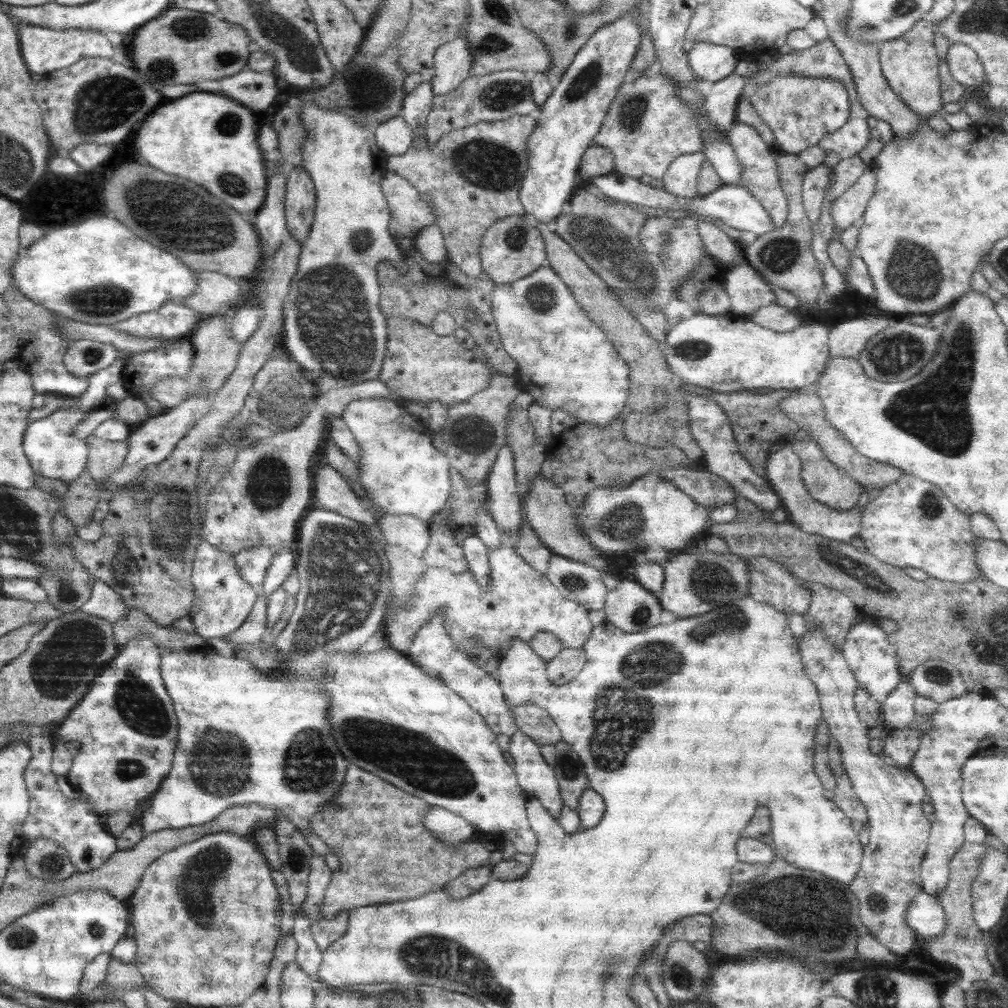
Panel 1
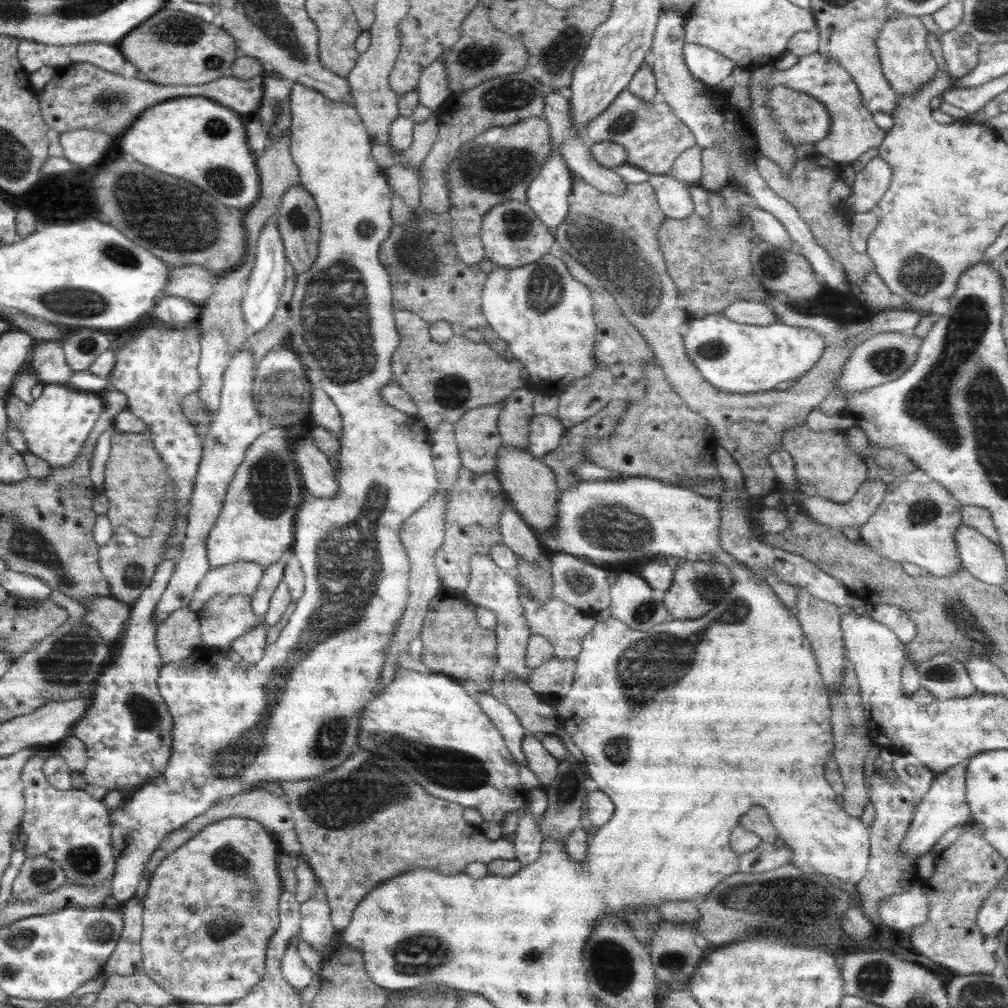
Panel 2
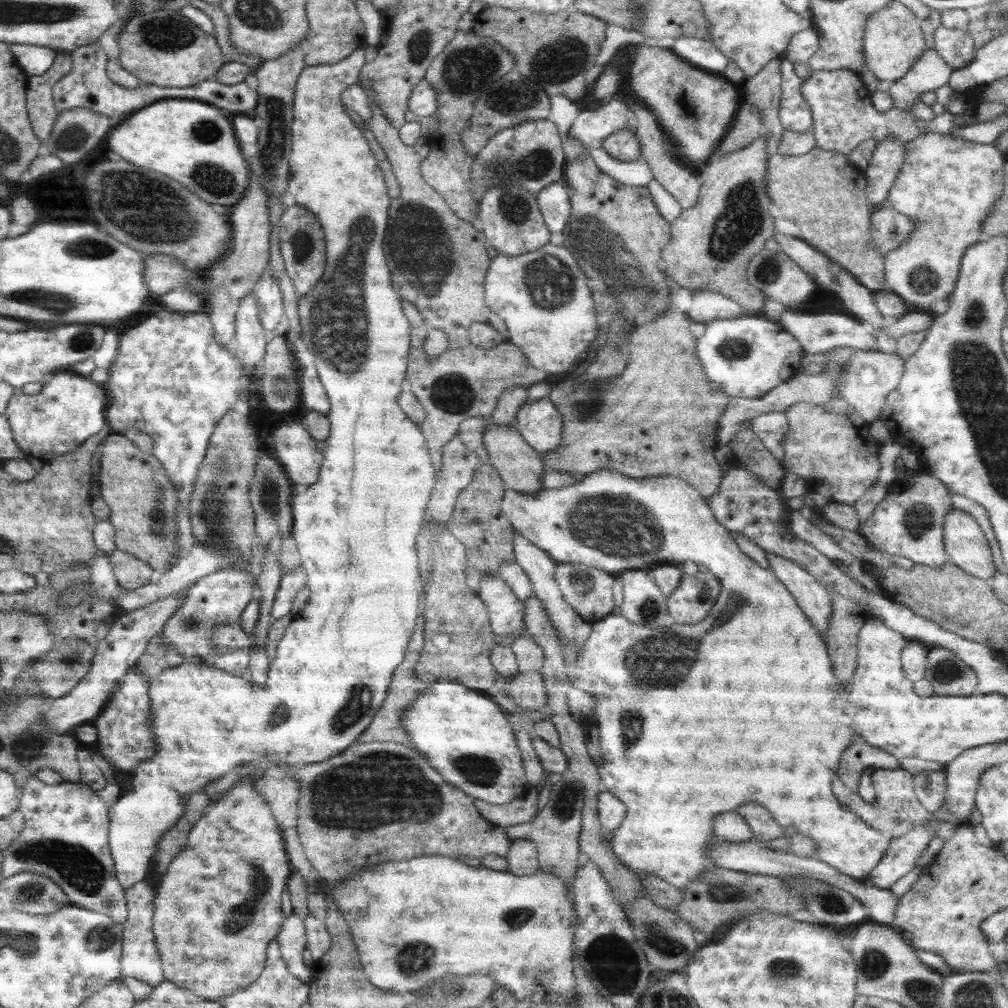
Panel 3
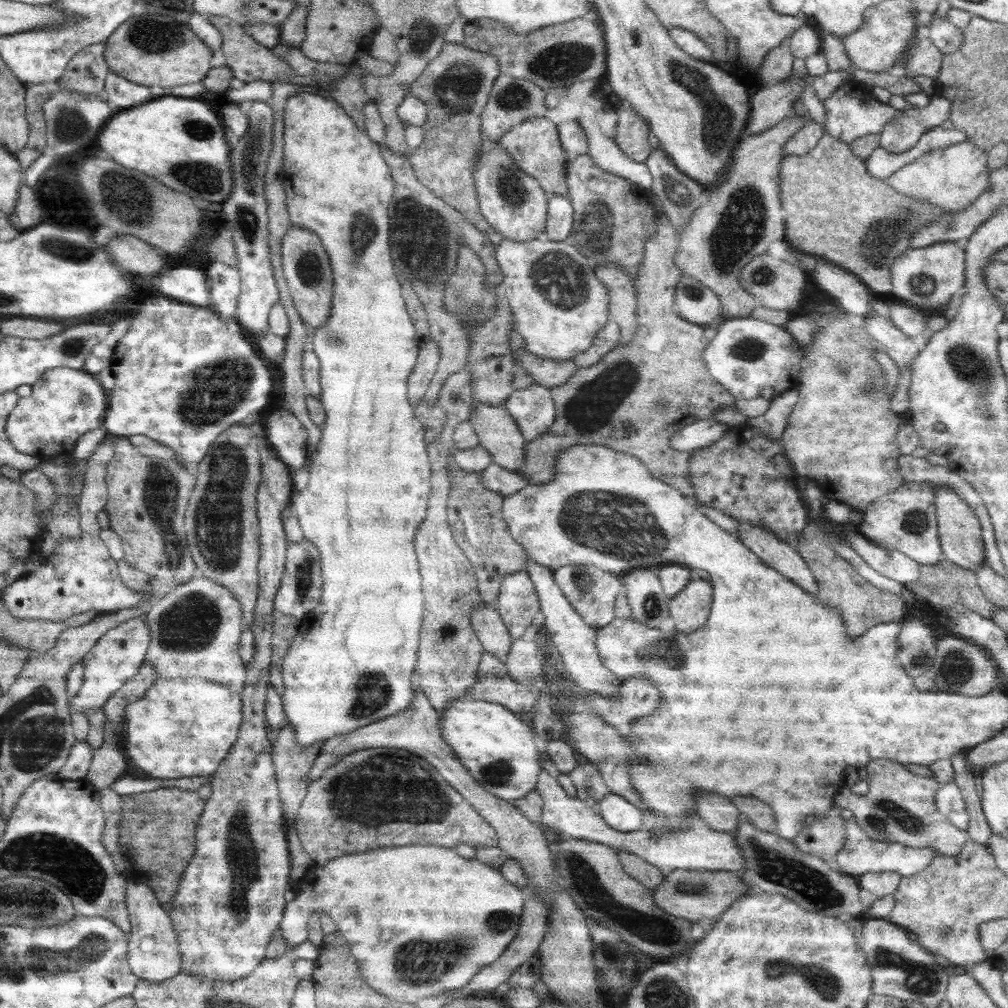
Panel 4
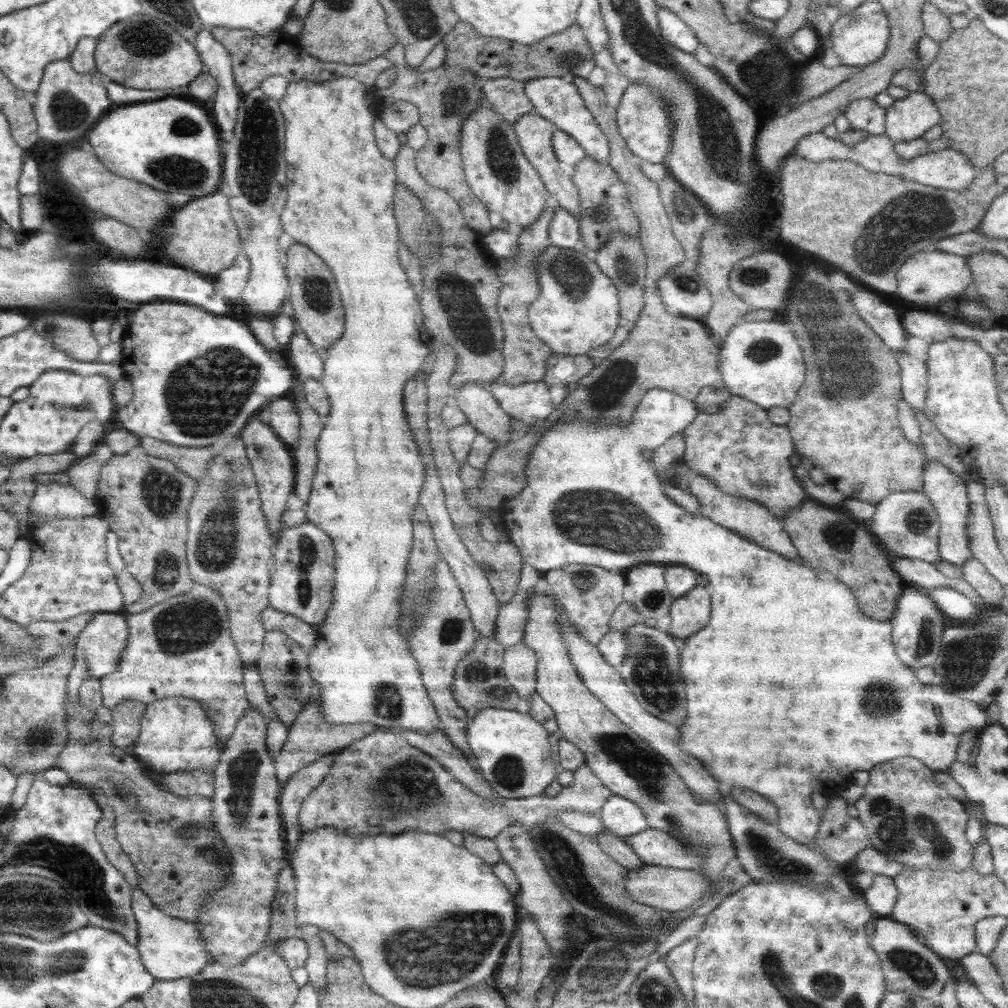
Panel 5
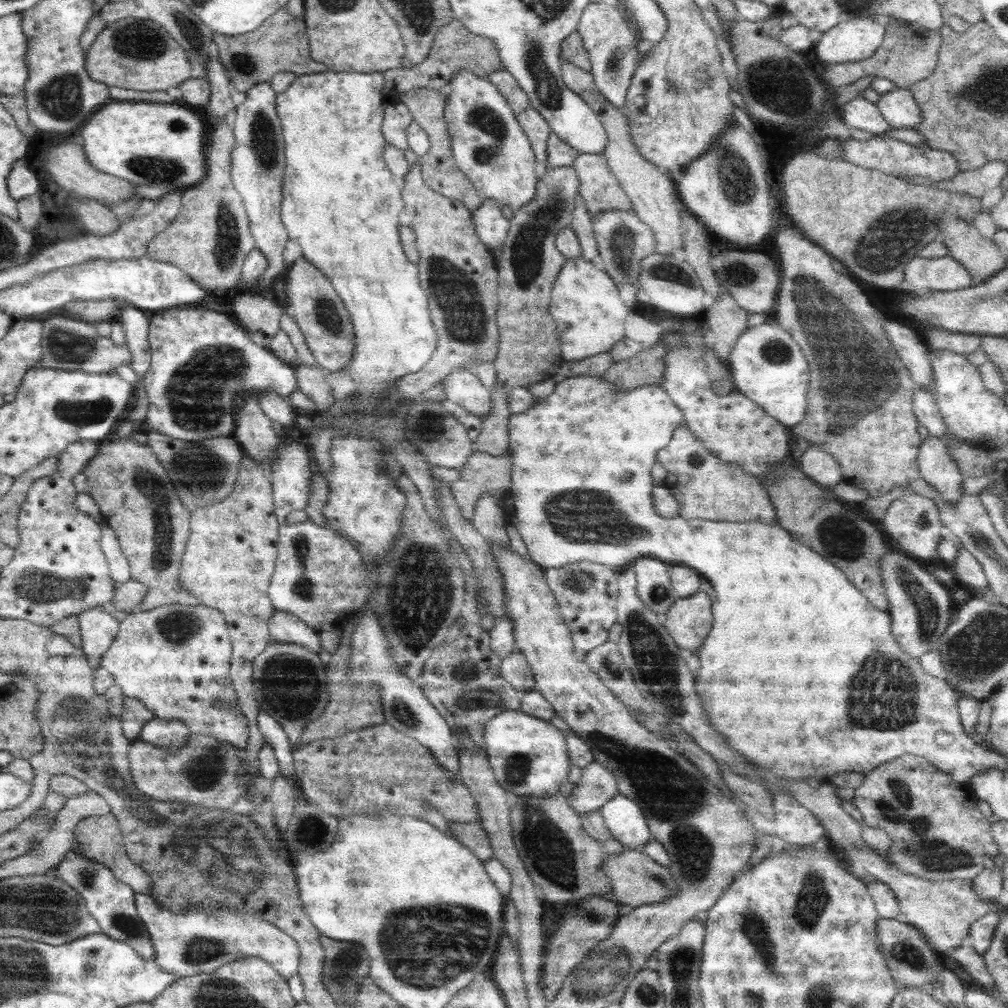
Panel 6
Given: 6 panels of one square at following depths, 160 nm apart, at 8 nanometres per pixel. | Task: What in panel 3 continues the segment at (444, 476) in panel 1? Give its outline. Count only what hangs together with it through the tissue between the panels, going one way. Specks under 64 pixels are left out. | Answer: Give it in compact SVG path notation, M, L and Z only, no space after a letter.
M359 46L350 56L344 60L331 65L306 65L299 74L297 87L293 100L293 123L291 124L291 155L289 158L290 178L288 179L289 202L299 204L312 210L320 221L320 226L325 235L326 269L314 287L312 294L299 296L298 310L300 326L303 330L300 341L301 346L312 350L317 361L313 364L317 370L319 379L325 388L330 401L329 413L329 435L325 440L323 448L323 461L319 470L319 477L315 483L308 485L304 492L296 492L292 495L293 529L291 533L296 539L298 552L301 556L301 564L307 572L307 587L310 596L304 608L301 608L295 619L288 625L283 637L277 646L277 653L272 662L269 663L268 680L265 684L248 681L240 674L231 674L225 670L212 670L204 668L200 663L184 661L179 665L166 668L158 676L151 677L148 685L148 696L152 705L152 733L154 733L155 755L146 759L140 768L134 770L132 776L133 791L125 791L121 797L109 807L109 829L108 845L115 864L116 878L121 887L126 890L133 884L144 881L152 864L151 858L158 850L160 840L170 828L177 824L177 820L185 811L185 798L201 792L206 784L212 780L219 779L230 770L248 764L256 763L263 756L270 758L269 762L278 764L279 767L288 769L308 764L320 764L330 760L330 757L340 754L345 748L358 743L366 728L370 726L370 718L378 712L378 708L384 703L390 686L390 678L398 665L404 661L404 652L410 642L412 633L415 631L416 619L419 617L419 601L422 597L421 578L419 575L418 556L416 556L416 539L423 527L424 515L428 500L435 485L435 468L419 425L412 422L398 404L398 397L402 388L406 386L406 369L408 369L408 353L410 338L410 323L402 310L402 299L392 286L391 272L388 269L386 256L382 249L384 234L388 229L388 206L390 196L386 194L386 182L376 157L371 151L372 147L365 139L363 132L354 124L352 118L344 110L341 102L342 92L345 88L356 84L360 69L365 62L365 46Z

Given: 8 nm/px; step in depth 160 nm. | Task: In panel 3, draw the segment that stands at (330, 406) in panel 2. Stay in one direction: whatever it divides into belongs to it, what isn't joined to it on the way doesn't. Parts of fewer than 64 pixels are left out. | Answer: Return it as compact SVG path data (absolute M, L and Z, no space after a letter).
M313 364L301 368L300 385L300 402L303 409L315 410L327 416L330 401Z

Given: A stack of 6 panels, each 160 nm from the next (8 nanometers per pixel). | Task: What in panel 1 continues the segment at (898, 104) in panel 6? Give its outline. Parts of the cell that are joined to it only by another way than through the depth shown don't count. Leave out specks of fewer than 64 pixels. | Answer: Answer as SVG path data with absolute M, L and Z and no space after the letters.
M874 164L867 165L860 178L846 192L835 198L830 212L838 231L862 224L864 211L876 190L876 177Z

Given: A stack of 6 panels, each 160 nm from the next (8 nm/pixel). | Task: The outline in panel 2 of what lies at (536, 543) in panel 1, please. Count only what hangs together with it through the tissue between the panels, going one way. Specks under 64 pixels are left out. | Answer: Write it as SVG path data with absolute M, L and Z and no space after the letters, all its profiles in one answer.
M544 550L537 564L530 564L517 556L517 568L514 573L514 579L523 584L529 590L529 595L542 604L552 597L553 582L549 571L549 556L550 553Z

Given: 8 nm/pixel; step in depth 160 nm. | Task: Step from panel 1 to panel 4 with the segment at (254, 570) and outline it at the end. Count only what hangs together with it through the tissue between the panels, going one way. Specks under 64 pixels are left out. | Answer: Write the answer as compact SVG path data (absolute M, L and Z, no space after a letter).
M205 576L192 577L188 582L178 585L160 600L149 605L144 617L152 637L145 654L145 662L153 666L157 676L162 678L195 676L223 684L232 692L241 694L247 677L246 665L239 655L239 642L244 624L240 603L229 588Z

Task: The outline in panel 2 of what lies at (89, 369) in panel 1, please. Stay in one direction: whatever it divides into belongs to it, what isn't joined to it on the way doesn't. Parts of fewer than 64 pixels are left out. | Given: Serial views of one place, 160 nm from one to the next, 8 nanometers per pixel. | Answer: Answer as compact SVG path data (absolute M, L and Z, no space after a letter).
M82 328L66 335L62 346L68 368L74 372L88 372L88 368L111 344L108 344L108 338L104 334Z

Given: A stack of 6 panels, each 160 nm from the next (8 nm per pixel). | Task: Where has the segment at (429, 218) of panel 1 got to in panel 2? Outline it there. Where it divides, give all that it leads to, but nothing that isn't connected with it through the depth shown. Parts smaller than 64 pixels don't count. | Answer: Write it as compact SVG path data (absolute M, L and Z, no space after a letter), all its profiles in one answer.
M395 164L383 170L388 182L394 187L396 194L406 202L412 212L420 208L421 188L419 175L410 166L400 166Z

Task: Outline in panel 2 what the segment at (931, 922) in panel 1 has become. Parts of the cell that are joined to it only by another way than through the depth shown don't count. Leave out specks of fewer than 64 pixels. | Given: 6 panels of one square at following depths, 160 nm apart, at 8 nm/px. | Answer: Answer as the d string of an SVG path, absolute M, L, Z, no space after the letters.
M914 884L908 892L883 898L879 902L877 915L883 924L907 933L910 928L926 924L929 910L926 889Z

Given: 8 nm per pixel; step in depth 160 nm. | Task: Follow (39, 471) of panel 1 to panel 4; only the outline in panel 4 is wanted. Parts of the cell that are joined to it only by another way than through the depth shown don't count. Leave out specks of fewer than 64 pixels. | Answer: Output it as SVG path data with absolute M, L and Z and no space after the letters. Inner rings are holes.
M56 368L32 384L32 393L19 397L6 421L5 433L18 452L48 461L55 456L71 456L82 434L103 424L107 411L108 392L101 387L94 374L72 368ZM82 396L88 396L82 401Z

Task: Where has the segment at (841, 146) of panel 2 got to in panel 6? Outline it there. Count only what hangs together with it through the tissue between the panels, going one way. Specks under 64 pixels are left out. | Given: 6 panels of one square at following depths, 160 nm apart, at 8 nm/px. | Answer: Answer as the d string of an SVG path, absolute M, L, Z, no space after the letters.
M860 96L844 104L840 117L849 129L866 130L875 136L884 134L891 128L878 107Z

